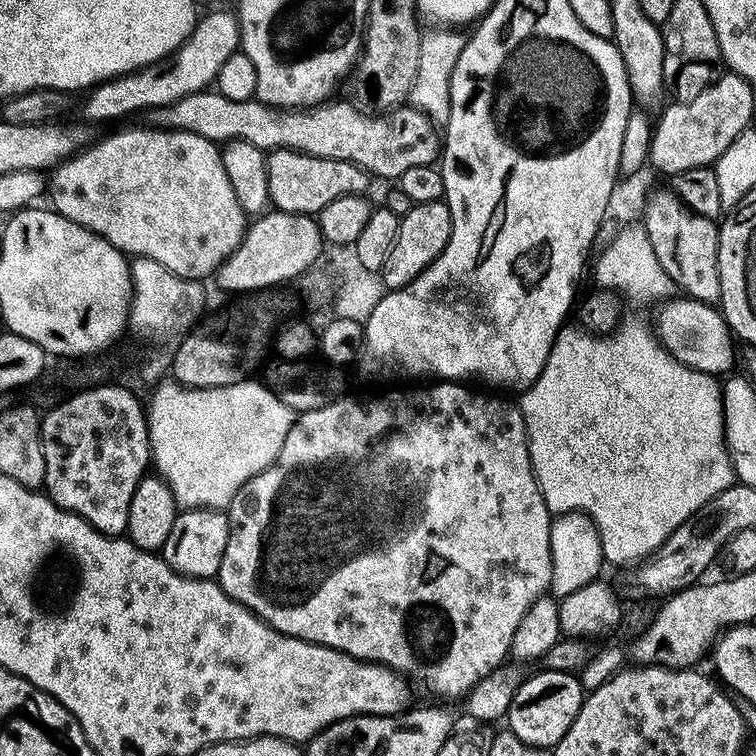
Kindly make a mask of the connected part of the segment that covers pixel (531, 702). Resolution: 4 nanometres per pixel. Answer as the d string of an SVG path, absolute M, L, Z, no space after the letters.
M543 670L517 687L514 702L510 702L510 710L506 717L507 731L518 734L522 742L530 746L553 749L564 737L566 730L578 718L578 710L584 705L586 688L580 685L580 676L571 672L553 672Z

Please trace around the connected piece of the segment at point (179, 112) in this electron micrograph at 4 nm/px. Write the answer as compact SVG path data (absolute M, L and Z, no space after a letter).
M205 90L165 108L149 108L146 119L157 130L189 132L207 140L239 142L261 150L289 148L318 158L349 160L373 177L392 180L388 182L399 181L400 175L411 167L437 163L442 152L442 136L426 113L411 106L401 106L391 112L373 114L345 100L301 110L275 108L255 98L234 102L221 92Z

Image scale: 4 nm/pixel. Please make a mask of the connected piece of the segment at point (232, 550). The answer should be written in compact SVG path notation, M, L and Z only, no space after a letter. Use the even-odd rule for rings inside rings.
M436 382L433 385L433 388L422 386L422 394L418 396L424 410L420 412L422 416L418 414L418 420L410 422L390 440L388 404L367 404L363 398L358 398L356 406L356 398L332 398L320 408L299 413L272 464L245 482L226 508L230 542L226 544L218 583L230 598L246 606L259 620L264 620L282 634L345 652L355 660L383 664L409 681L417 680L426 691L436 696L464 698L482 677L488 676L509 659L519 622L534 602L552 587L550 534L553 517L542 498L532 469L528 431L519 407L513 401L511 404L496 396L471 392L460 382ZM378 432L382 436L382 444L368 444L368 436Z

